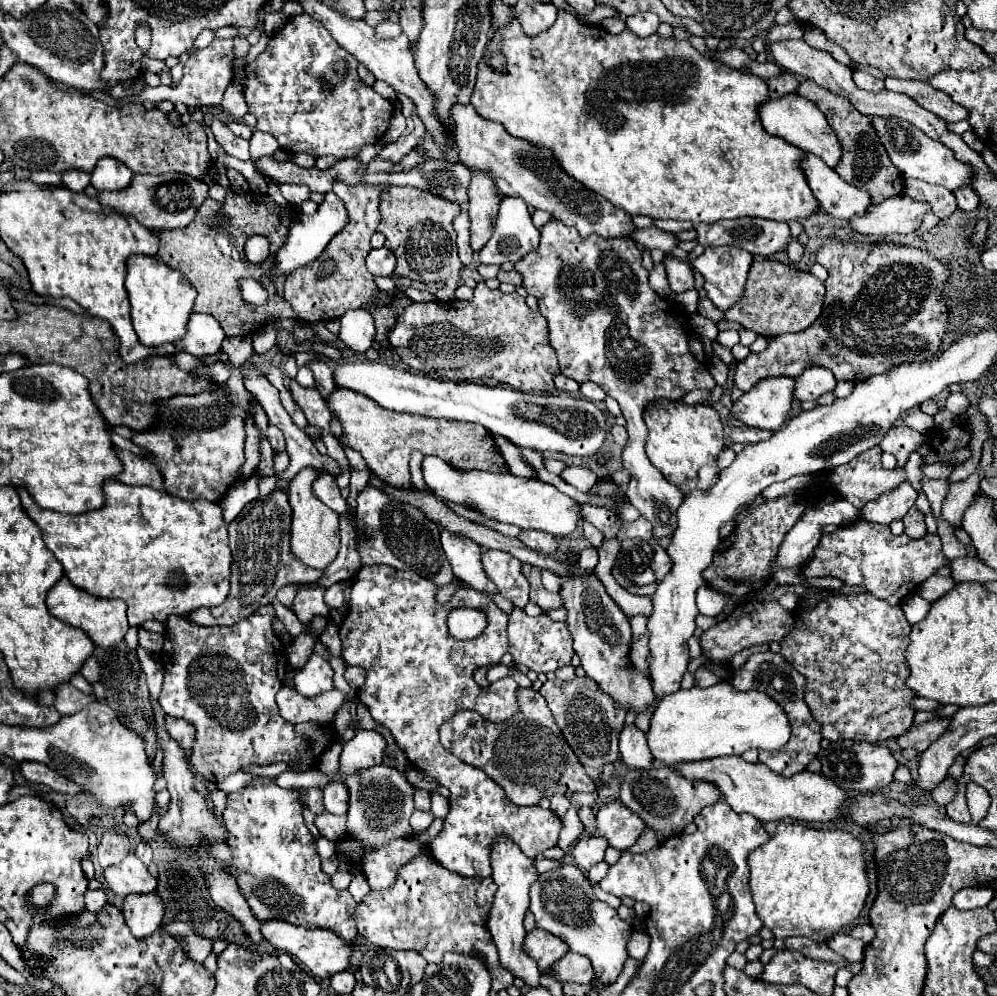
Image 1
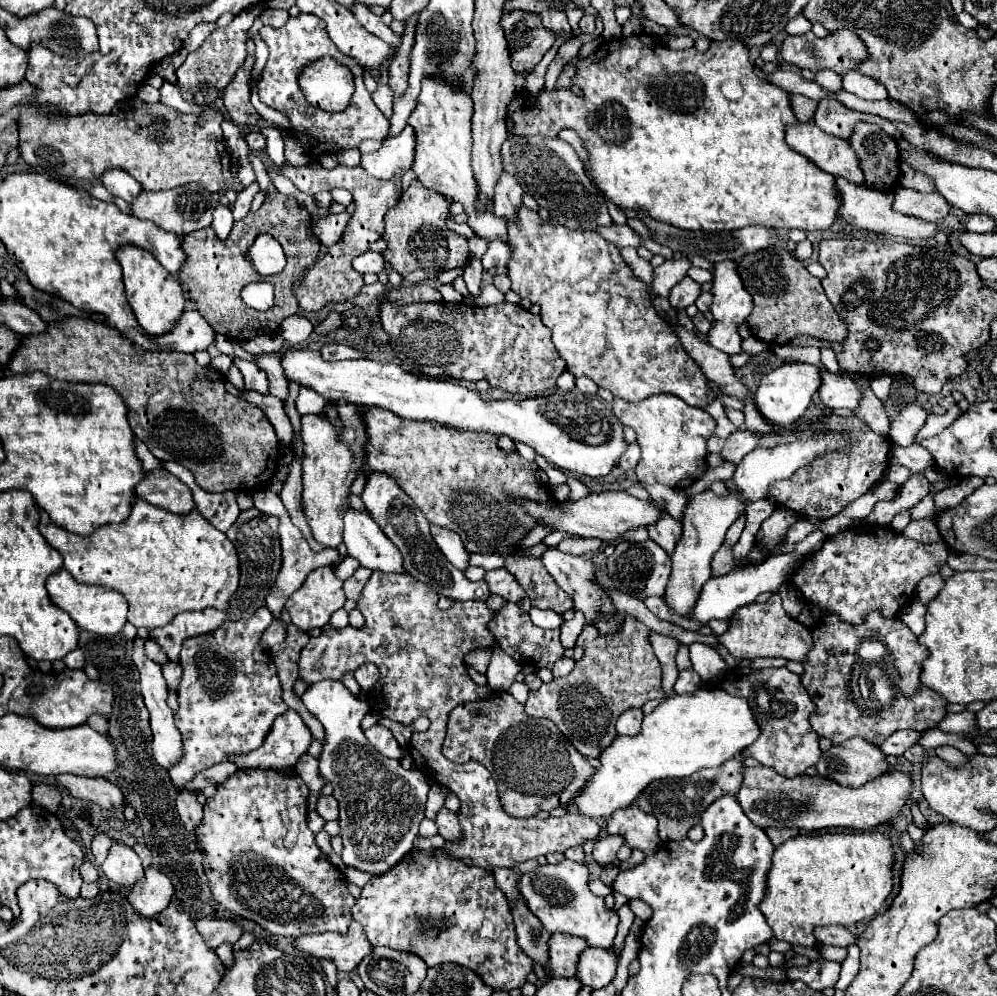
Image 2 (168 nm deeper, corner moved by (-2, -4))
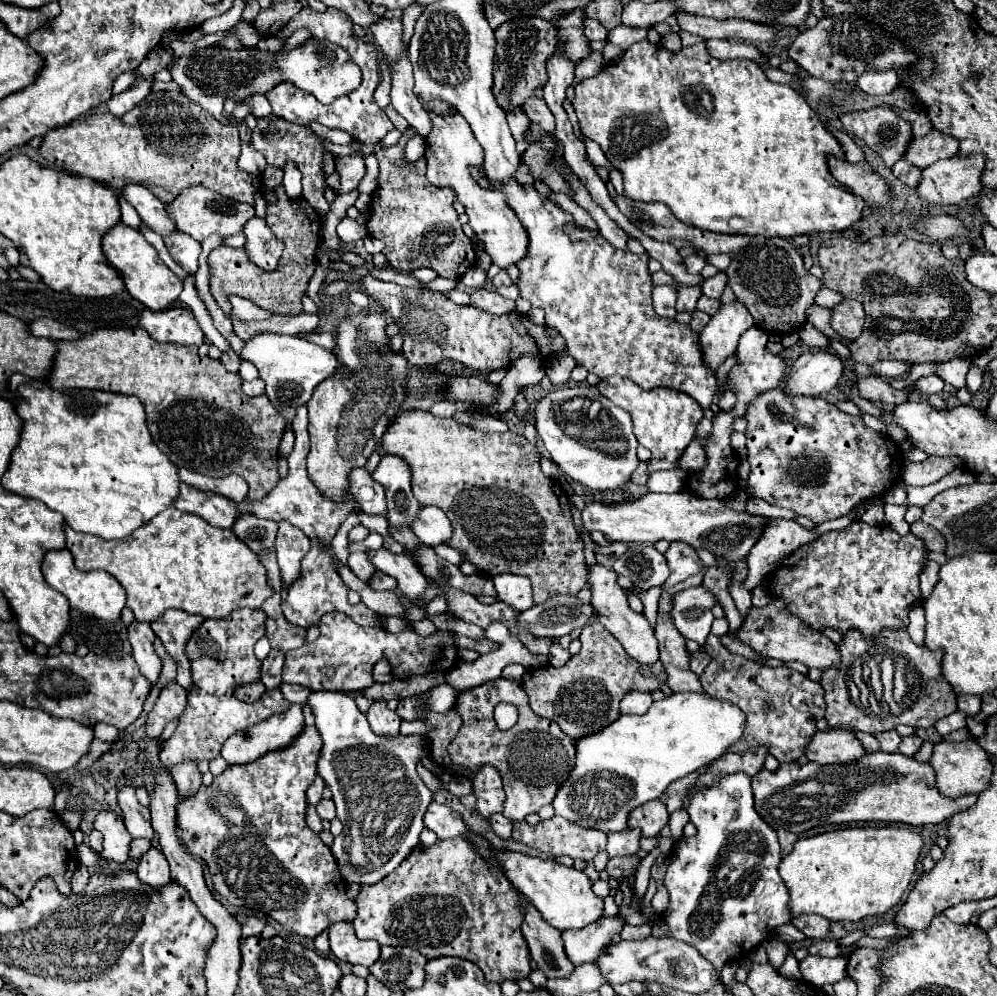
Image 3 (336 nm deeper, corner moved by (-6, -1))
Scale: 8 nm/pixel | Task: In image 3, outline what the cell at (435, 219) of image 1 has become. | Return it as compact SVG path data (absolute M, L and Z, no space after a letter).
M407 128L395 146L377 150L379 160L379 188L371 194L371 220L367 230L373 238L383 240L383 254L399 272L413 272L417 268L433 268L439 276L461 278L475 266L473 242L461 230L457 212L453 210L455 192L451 188L437 188L425 178L425 158L403 166L403 146L413 136Z

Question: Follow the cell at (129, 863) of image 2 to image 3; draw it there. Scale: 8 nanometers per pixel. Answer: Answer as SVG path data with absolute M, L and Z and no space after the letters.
M113 810L99 812L95 818L95 830L99 830L105 836L105 848L101 852L105 860L113 860L115 864L121 866L131 860L131 834L127 834L127 828L119 814L115 814Z

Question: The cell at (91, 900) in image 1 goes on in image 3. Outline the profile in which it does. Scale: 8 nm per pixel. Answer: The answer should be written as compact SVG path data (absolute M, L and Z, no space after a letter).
M79 866L79 868L75 870L75 874L73 874L73 880L71 880L73 892L75 892L75 894L83 892L83 888L85 888L85 886L87 886L87 882L89 882L89 878L91 878L91 872L89 872L89 868L85 868L85 866Z

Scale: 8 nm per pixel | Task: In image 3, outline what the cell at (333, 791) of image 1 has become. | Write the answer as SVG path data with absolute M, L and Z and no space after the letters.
M323 798L317 804L317 814L321 816L321 820L333 820L335 818L335 802L331 802L331 798Z

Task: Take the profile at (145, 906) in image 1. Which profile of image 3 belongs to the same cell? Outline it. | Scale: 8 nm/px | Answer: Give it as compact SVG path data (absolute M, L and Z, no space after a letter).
M151 848L141 858L141 862L137 866L137 876L143 884L147 884L151 888L163 888L169 882L173 882L171 874L169 874L169 864L163 858L161 850L157 850L157 848Z

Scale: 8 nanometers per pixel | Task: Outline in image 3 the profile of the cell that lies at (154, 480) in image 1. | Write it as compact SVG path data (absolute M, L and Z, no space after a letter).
M185 482L179 484L179 496L173 502L173 506L177 510L197 514L211 526L219 526L219 528L231 528L235 524L235 516L237 516L235 514L237 504L233 500L213 494L213 492L197 490Z

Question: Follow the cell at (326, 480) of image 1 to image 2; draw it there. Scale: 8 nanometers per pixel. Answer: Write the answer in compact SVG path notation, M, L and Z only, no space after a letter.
M363 511L345 513L343 539L353 559L371 571L405 573L401 551L383 535L379 525Z

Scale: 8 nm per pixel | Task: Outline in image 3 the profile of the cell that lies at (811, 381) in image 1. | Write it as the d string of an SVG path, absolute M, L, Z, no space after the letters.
M877 376L859 378L857 390L859 390L861 398L871 400L875 404L883 404L883 406L895 406L895 404L901 404L907 400L907 390L895 390Z

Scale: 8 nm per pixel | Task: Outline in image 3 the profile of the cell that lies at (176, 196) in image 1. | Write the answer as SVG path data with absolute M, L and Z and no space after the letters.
M189 186L173 202L165 204L165 210L167 210L169 218L175 222L177 230L187 232L197 242L203 242L213 232L221 234L223 238L229 238L235 232L239 232L247 220L251 220L255 216L255 208L251 204L235 202L233 198L221 196L219 192L213 192L213 190L207 190L205 186Z

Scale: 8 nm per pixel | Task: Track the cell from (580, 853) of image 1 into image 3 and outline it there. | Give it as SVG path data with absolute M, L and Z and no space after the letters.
M639 828L635 830L623 830L623 832L611 832L607 834L607 854L613 856L631 856L639 850Z

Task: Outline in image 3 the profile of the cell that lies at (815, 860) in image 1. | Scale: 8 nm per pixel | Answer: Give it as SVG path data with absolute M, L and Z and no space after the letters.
M847 828L825 832L811 838L799 838L791 850L791 854L781 858L779 874L789 890L789 912L791 918L799 914L821 914L829 920L845 920L857 922L867 916L885 914L893 908L903 892L907 890L911 876L915 872L915 862L919 858L923 840L911 828Z

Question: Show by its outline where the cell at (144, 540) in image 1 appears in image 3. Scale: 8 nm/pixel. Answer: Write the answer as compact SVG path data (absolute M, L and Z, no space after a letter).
M175 506L159 512L151 522L137 528L127 540L103 540L91 534L79 534L65 526L67 550L73 554L75 566L81 572L105 570L119 580L129 596L129 608L139 622L155 622L167 608L185 610L189 614L201 614L203 618L225 618L239 608L261 608L263 600L271 596L267 584L267 570L257 556L233 534L233 530L211 528L203 518L177 510Z

